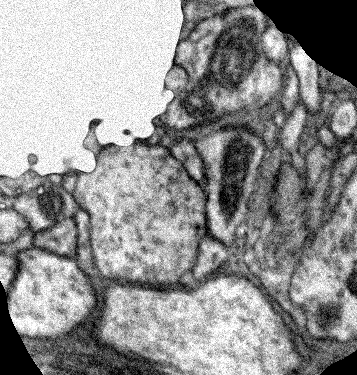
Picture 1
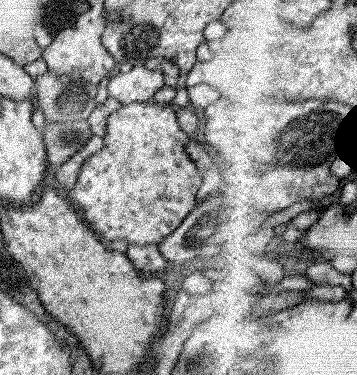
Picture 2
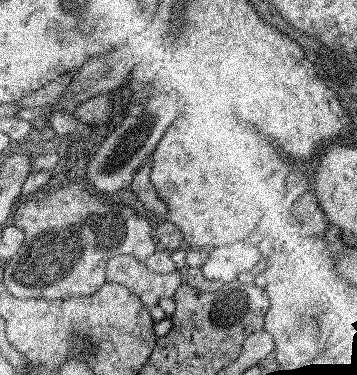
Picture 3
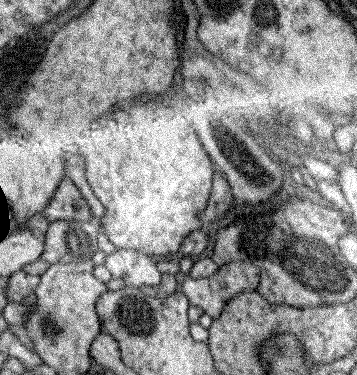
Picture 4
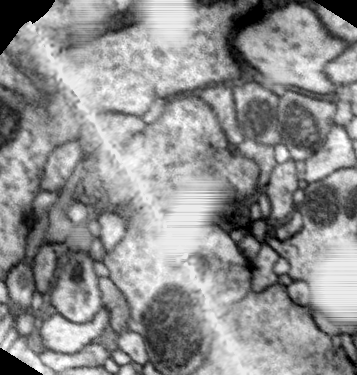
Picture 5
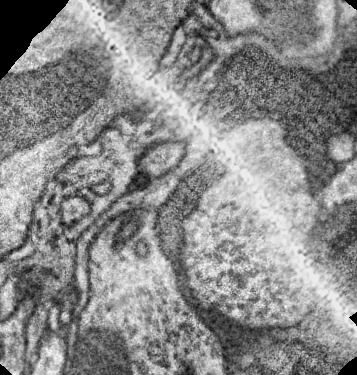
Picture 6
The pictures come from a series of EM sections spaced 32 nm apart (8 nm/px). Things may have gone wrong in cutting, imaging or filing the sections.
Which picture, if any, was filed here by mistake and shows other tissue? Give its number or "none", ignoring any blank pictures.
6

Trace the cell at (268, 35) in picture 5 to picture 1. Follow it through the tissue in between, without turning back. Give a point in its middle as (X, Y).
(53, 296)

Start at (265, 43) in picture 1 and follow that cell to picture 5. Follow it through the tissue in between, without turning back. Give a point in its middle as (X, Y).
(133, 344)

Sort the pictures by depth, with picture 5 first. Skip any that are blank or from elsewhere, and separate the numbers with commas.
5, 2, 3, 4, 1

